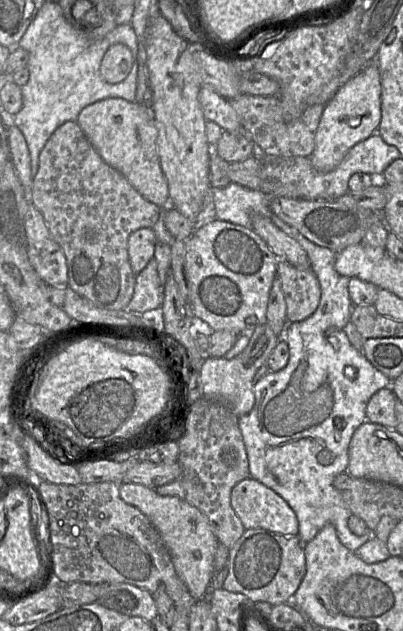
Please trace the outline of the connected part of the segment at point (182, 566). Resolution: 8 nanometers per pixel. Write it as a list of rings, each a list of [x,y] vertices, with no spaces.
[[[119,483],[119,494],[126,503],[137,507],[153,524],[164,542],[179,578],[190,594],[200,600],[208,594],[214,572],[214,557],[219,541],[206,516],[187,501],[160,495],[155,488],[138,483]]]

